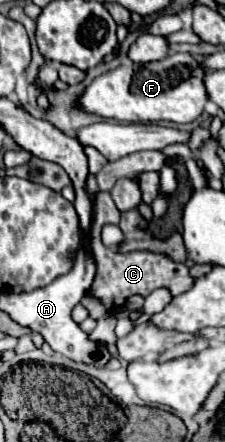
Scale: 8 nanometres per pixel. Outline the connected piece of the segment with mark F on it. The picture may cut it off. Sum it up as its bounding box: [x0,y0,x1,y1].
[81,53,209,123]

